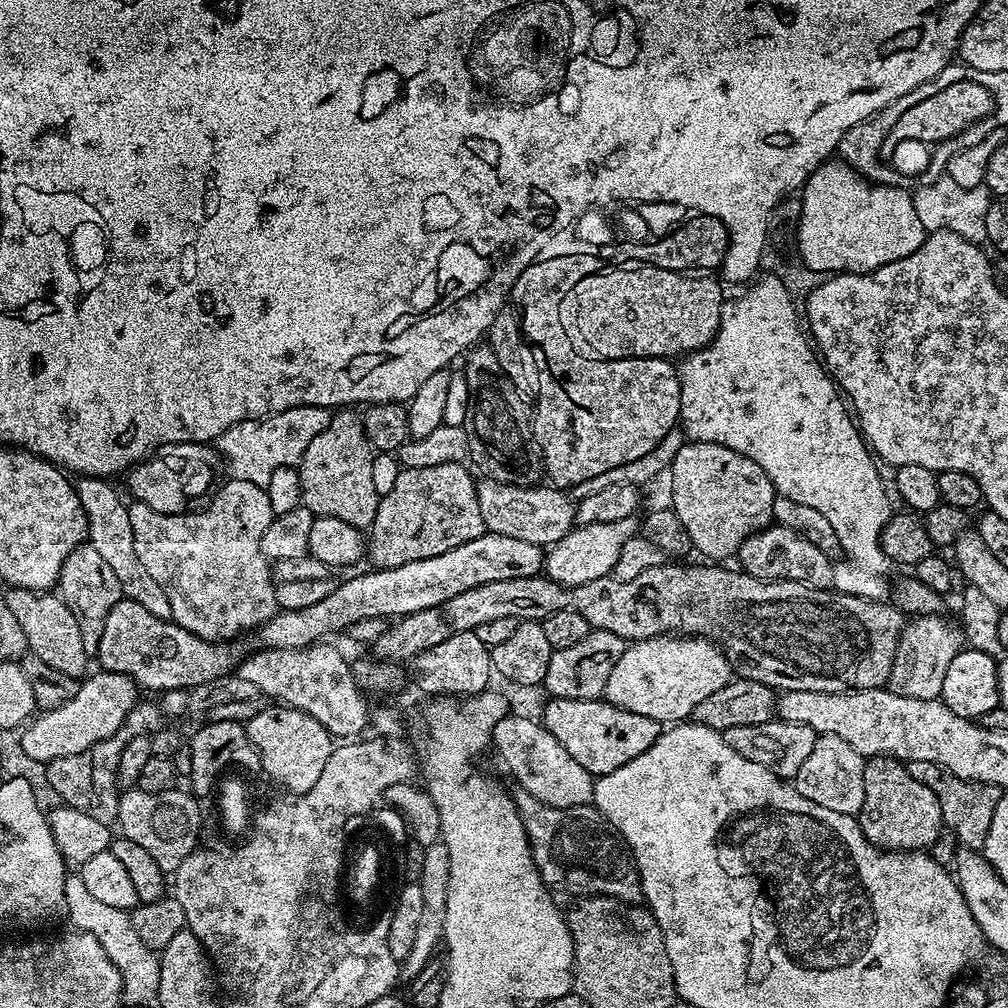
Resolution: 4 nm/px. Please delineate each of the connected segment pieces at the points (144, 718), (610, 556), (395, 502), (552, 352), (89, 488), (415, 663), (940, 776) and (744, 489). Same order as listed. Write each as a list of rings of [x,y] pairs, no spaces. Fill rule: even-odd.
[[[137,702],[122,722],[122,726],[118,726],[118,730],[110,734],[110,738],[102,738],[102,742],[94,742],[94,746],[82,750],[82,754],[70,754],[47,761],[42,772],[43,779],[45,781],[48,779],[53,794],[60,799],[57,801],[63,802],[74,810],[82,810],[82,814],[95,818],[97,822],[109,826],[115,825],[121,793],[116,779],[118,762],[122,762],[122,750],[126,750],[126,742],[130,742],[130,738],[149,735],[165,727],[165,724],[166,717],[159,703]]]
[[[630,515],[618,522],[598,522],[573,527],[572,531],[547,549],[543,571],[549,580],[558,582],[564,588],[582,586],[586,582],[594,582],[594,578],[613,575],[622,546],[627,539],[637,535],[636,519],[635,515]]]
[[[458,463],[426,466],[422,470],[401,468],[394,487],[381,495],[374,522],[366,536],[366,556],[369,561],[372,559],[373,569],[406,566],[406,562],[434,558],[446,554],[446,550],[454,550],[454,546],[462,546],[462,542],[474,542],[474,538],[484,535],[486,529],[476,497],[477,481],[472,480],[473,473],[468,473],[464,467],[463,463]]]
[[[569,256],[569,259],[550,260],[547,263],[543,263],[537,258],[533,260],[530,266],[526,266],[526,270],[522,270],[518,282],[514,282],[510,297],[511,303],[515,305],[521,315],[520,327],[524,329],[525,341],[531,345],[534,349],[534,354],[536,352],[539,357],[536,362],[536,368],[540,371],[540,403],[537,406],[535,404],[534,411],[530,416],[530,436],[539,451],[543,471],[546,473],[546,476],[552,479],[549,481],[561,490],[576,488],[579,484],[586,483],[587,480],[596,480],[599,476],[606,475],[607,472],[615,473],[626,466],[627,463],[642,458],[644,454],[654,450],[658,446],[658,442],[661,442],[662,438],[666,437],[667,432],[671,428],[677,427],[680,420],[680,373],[677,365],[671,359],[663,356],[647,356],[646,358],[630,358],[629,360],[602,360],[593,358],[591,355],[588,355],[589,357],[583,356],[572,345],[572,340],[568,337],[567,330],[564,329],[564,320],[560,317],[560,303],[563,302],[564,295],[567,292],[569,295],[575,289],[577,282],[580,281],[581,273],[579,271],[576,272],[576,268],[578,268],[578,261],[573,256]]]
[[[80,476],[75,481],[78,502],[82,502],[88,523],[87,543],[92,544],[99,556],[114,570],[118,582],[122,582],[122,590],[127,599],[146,606],[146,610],[150,610],[150,614],[158,614],[158,618],[171,620],[170,598],[166,598],[162,586],[158,586],[158,582],[146,574],[146,566],[138,562],[138,554],[134,550],[134,534],[130,530],[128,504],[120,501],[119,494],[108,484],[111,483],[107,479],[98,476]]]
[[[476,632],[454,634],[430,650],[422,650],[410,662],[410,680],[417,684],[429,697],[437,696],[476,696],[489,687],[488,679],[493,679],[492,654]]]
[[[910,760],[907,761],[907,765],[911,776],[930,786],[930,790],[934,790],[938,798],[938,806],[942,806],[944,828],[952,831],[961,840],[959,843],[963,847],[973,850],[983,849],[984,839],[990,830],[990,821],[994,818],[994,810],[1000,801],[1001,788],[977,780],[963,780],[930,762]]]
[[[686,442],[674,457],[671,474],[670,507],[682,518],[693,549],[709,561],[724,562],[727,556],[735,557],[746,538],[773,523],[776,488],[766,470],[758,462],[738,454],[738,450],[714,442]]]

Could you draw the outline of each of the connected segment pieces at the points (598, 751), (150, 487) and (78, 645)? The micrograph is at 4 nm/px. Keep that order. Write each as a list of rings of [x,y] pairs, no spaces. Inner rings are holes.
[[[552,698],[547,702],[549,704],[545,706],[544,716],[542,715],[544,728],[550,730],[550,734],[554,734],[554,738],[558,738],[558,742],[562,742],[562,746],[566,746],[566,751],[594,778],[610,774],[614,770],[618,770],[618,766],[626,766],[626,762],[634,762],[634,758],[638,758],[638,754],[646,754],[646,750],[650,750],[650,746],[654,746],[654,742],[662,731],[661,721],[645,718],[642,714],[630,714],[630,710],[609,704],[603,698],[599,700],[571,700],[570,698],[557,700]]]
[[[163,444],[151,456],[128,469],[128,492],[135,503],[150,506],[150,510],[171,516],[183,513],[189,507],[188,500],[209,495],[208,483],[212,480],[216,460],[218,464],[218,453],[208,444]]]
[[[8,588],[3,595],[18,626],[22,626],[22,634],[26,634],[28,651],[38,654],[42,662],[54,666],[54,670],[62,670],[62,674],[67,676],[80,678],[89,671],[90,654],[82,646],[82,630],[78,626],[78,618],[74,618],[70,606],[66,606],[66,602],[55,591],[35,592],[25,588]]]

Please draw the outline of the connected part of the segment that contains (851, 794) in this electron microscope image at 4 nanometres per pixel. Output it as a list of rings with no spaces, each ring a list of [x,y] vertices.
[[[825,732],[817,735],[814,750],[810,750],[806,762],[802,762],[802,767],[794,777],[794,787],[798,794],[802,794],[802,798],[810,798],[810,802],[818,802],[818,806],[838,810],[838,814],[859,817],[862,798],[866,798],[865,763],[866,757],[858,754],[850,742]]]

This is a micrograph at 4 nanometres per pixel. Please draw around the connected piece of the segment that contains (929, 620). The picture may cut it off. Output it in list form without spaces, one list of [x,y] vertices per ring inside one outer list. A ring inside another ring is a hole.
[[[943,615],[918,616],[905,623],[898,638],[898,650],[894,654],[894,666],[890,666],[887,689],[906,698],[923,700],[940,699],[942,682],[946,678],[946,669],[950,662],[965,647],[963,631],[954,623],[943,620]]]

